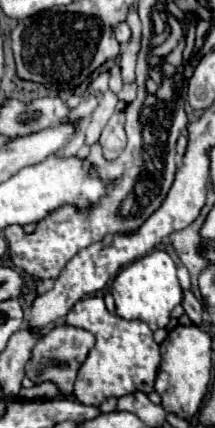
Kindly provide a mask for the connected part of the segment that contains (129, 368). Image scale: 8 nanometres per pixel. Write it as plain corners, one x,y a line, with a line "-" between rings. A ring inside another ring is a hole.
84,297
70,309
66,323
82,327
96,337
96,345
80,367
74,383
74,397
80,403
100,407
106,397
122,397
132,391
150,393
154,389
154,379
160,367
160,351
158,343
152,339
150,327
144,321
126,321
112,315
102,297

